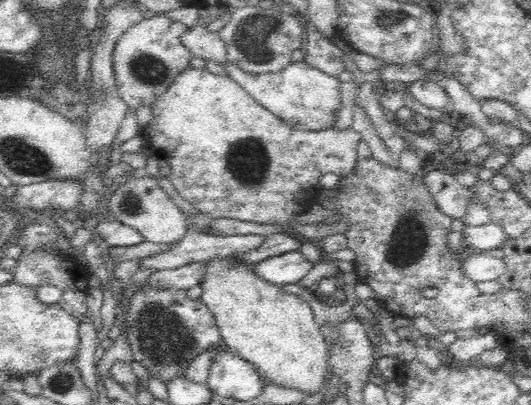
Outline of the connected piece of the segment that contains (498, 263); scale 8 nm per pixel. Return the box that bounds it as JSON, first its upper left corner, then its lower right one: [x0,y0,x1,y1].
[462,252,505,284]

